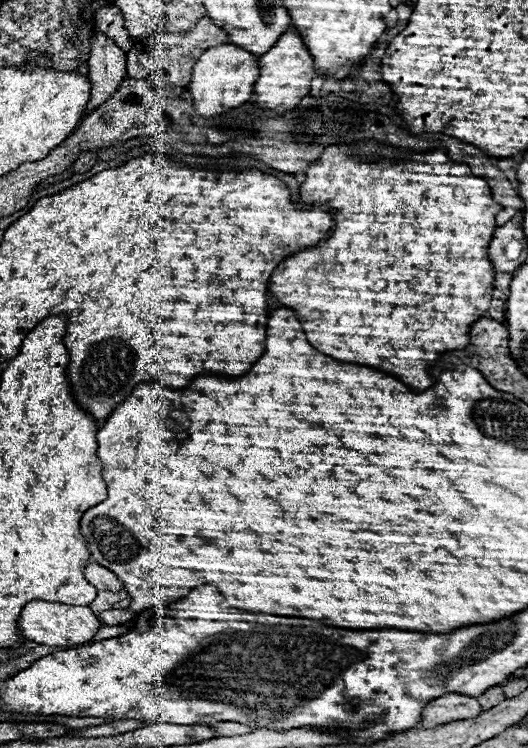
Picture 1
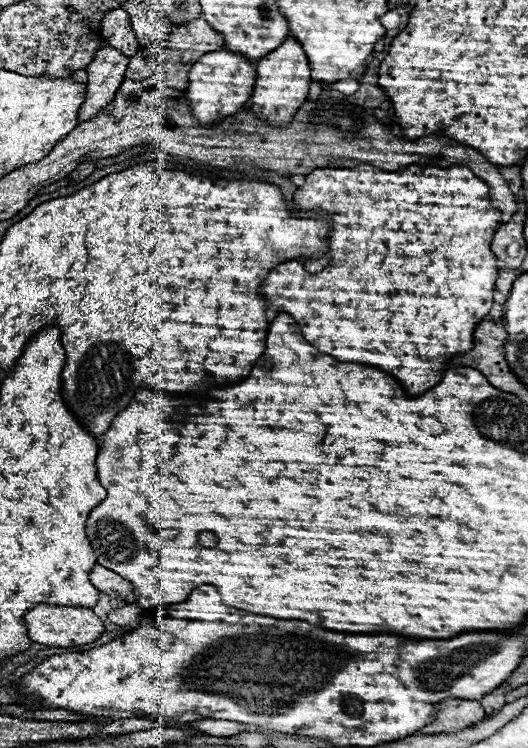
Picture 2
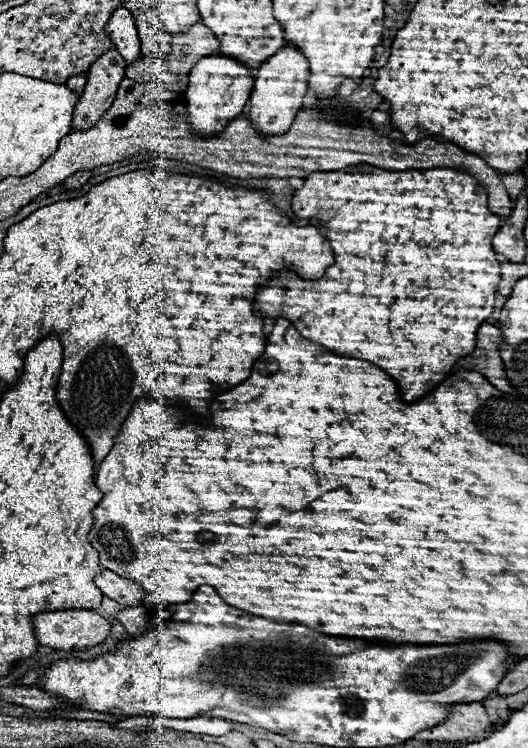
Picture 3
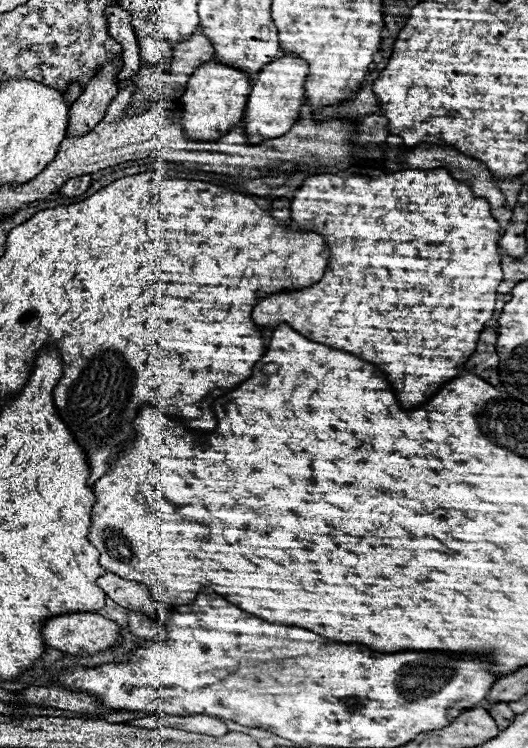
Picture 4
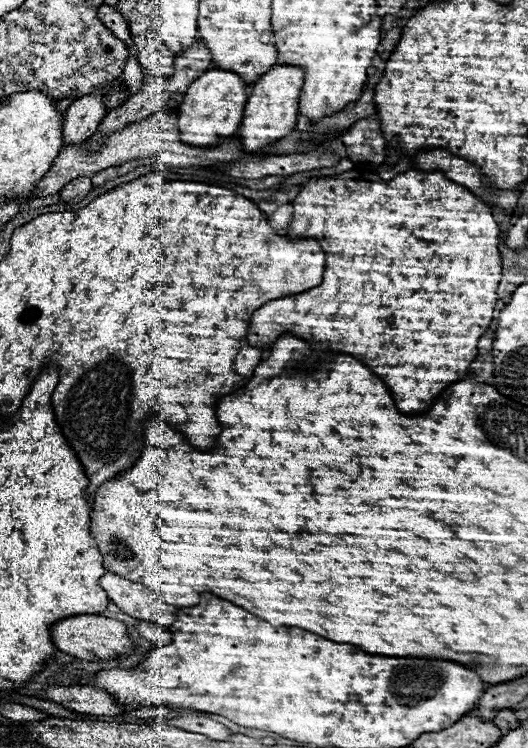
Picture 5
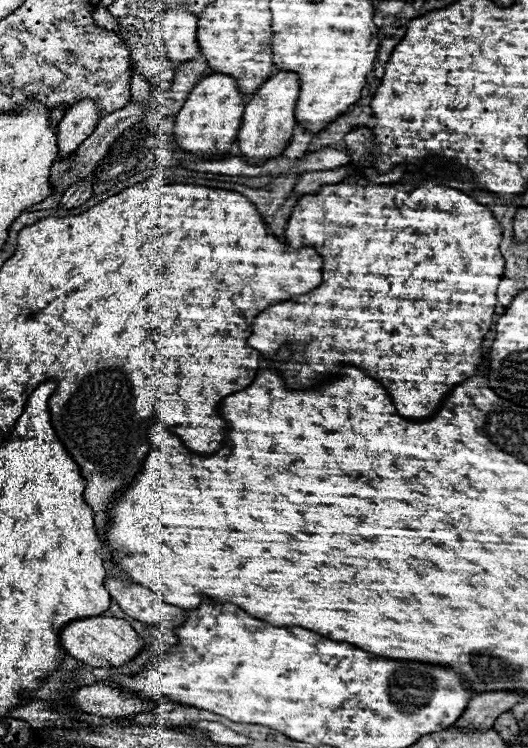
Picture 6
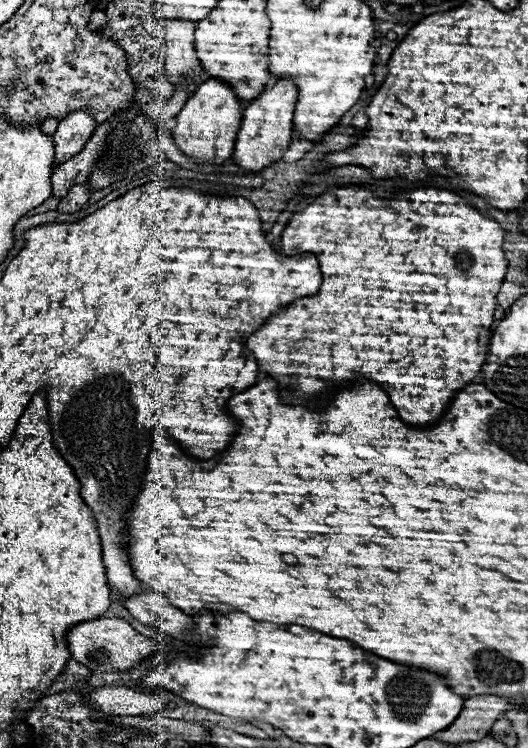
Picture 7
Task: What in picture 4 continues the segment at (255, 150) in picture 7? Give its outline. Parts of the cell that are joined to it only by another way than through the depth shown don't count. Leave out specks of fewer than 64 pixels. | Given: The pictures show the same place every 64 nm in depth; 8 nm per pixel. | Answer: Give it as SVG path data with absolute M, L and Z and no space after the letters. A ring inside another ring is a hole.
M282 56L274 62L266 64L258 74L258 80L252 86L248 96L246 112L244 112L244 130L248 136L248 144L262 144L270 138L284 136L298 120L300 106L304 100L304 80L308 76L308 64L294 56Z

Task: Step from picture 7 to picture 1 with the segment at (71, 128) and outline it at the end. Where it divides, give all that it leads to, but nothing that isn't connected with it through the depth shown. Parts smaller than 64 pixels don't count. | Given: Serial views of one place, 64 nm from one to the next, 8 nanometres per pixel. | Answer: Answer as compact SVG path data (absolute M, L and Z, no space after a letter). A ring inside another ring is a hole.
M96 32L88 60L88 80L92 84L92 90L90 102L86 104L82 118L88 116L92 108L104 104L104 100L108 100L112 92L116 92L124 74L126 74L126 54L108 36Z

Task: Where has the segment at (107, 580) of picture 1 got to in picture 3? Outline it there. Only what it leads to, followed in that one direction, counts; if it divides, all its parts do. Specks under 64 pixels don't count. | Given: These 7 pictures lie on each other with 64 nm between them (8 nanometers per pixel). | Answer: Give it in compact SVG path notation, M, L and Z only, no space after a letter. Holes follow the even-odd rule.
M102 568L102 572L94 578L94 584L104 592L104 596L112 598L114 602L120 602L122 606L142 606L144 588L140 588L132 580L114 574L112 570Z

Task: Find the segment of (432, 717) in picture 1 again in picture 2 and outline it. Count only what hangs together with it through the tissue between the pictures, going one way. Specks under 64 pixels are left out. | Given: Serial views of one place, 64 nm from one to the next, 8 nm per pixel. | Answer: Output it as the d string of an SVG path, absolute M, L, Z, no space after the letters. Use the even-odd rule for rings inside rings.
M444 700L436 704L438 714L436 720L424 726L420 732L458 732L460 728L468 728L468 724L476 724L476 720L484 720L484 708L478 700Z

